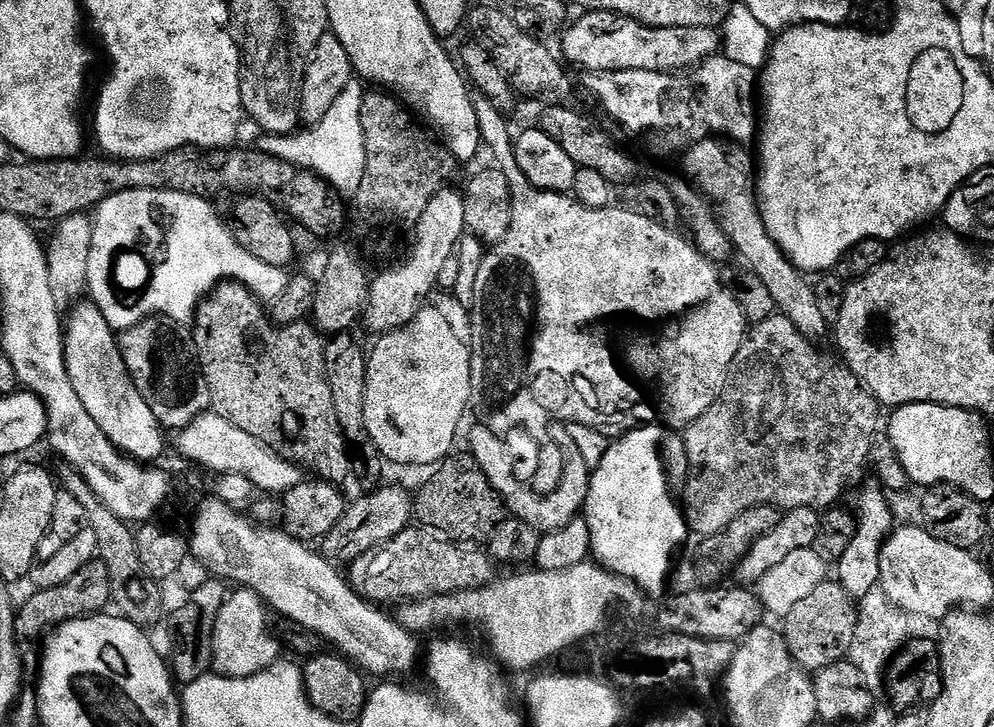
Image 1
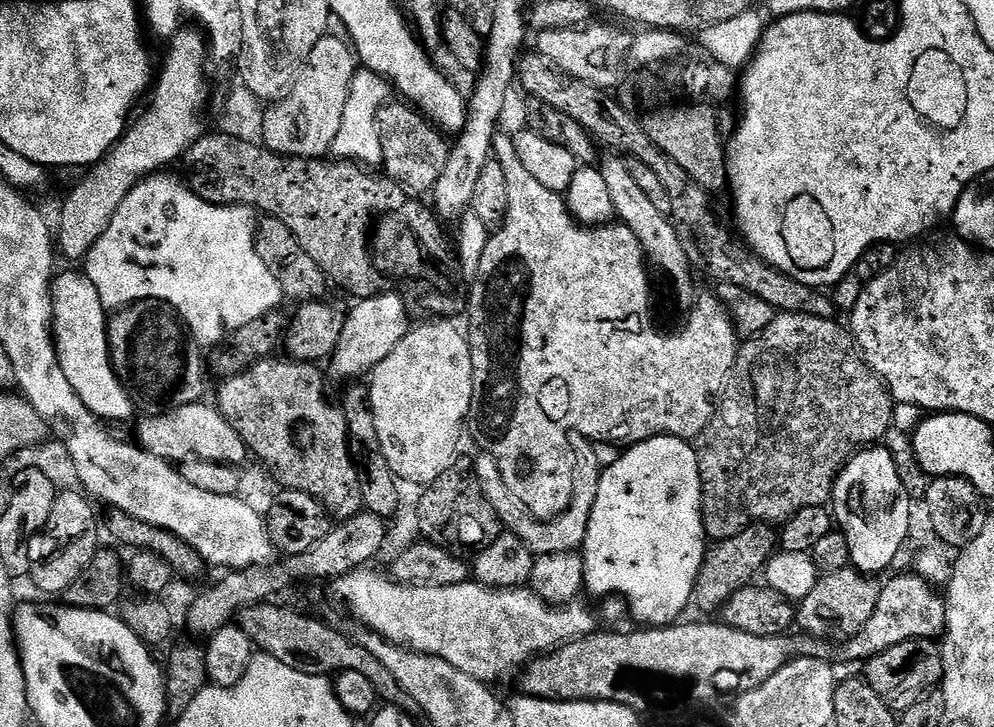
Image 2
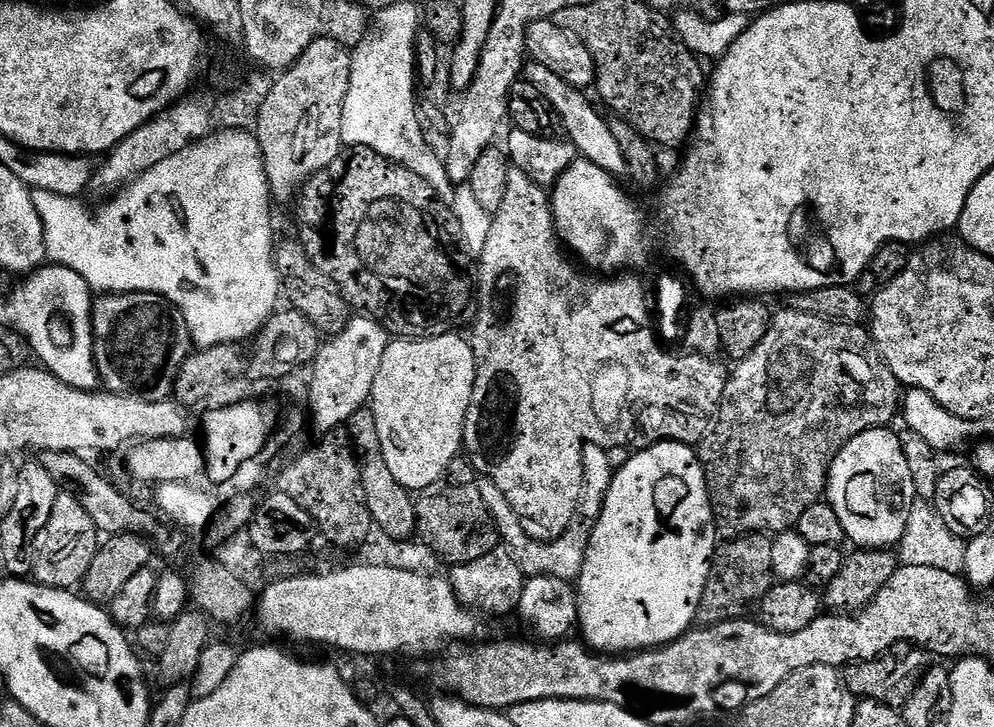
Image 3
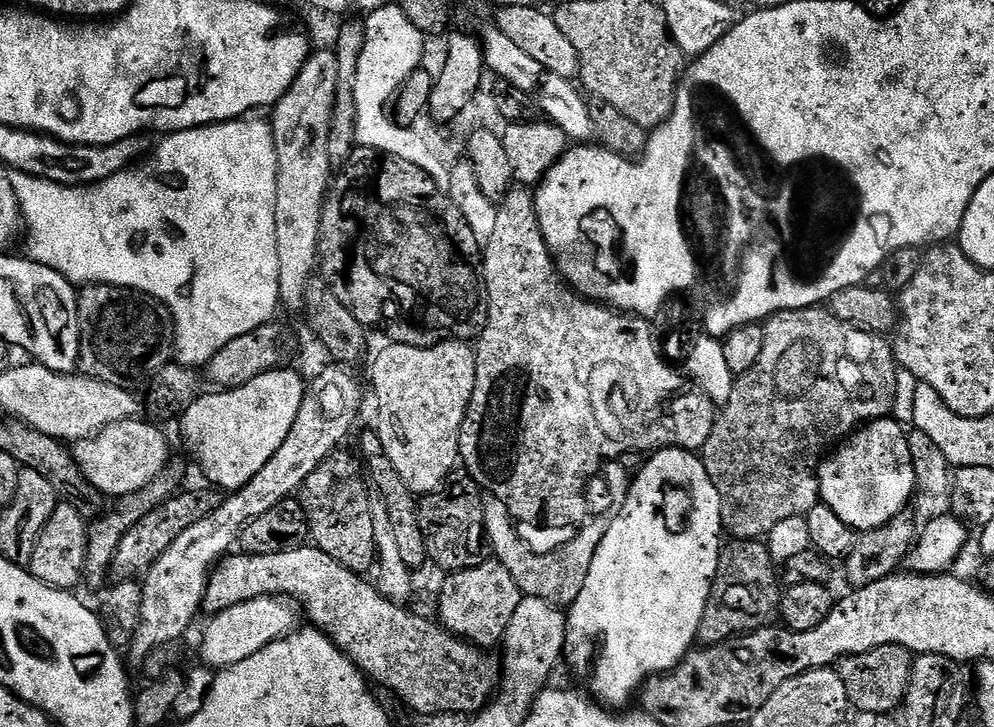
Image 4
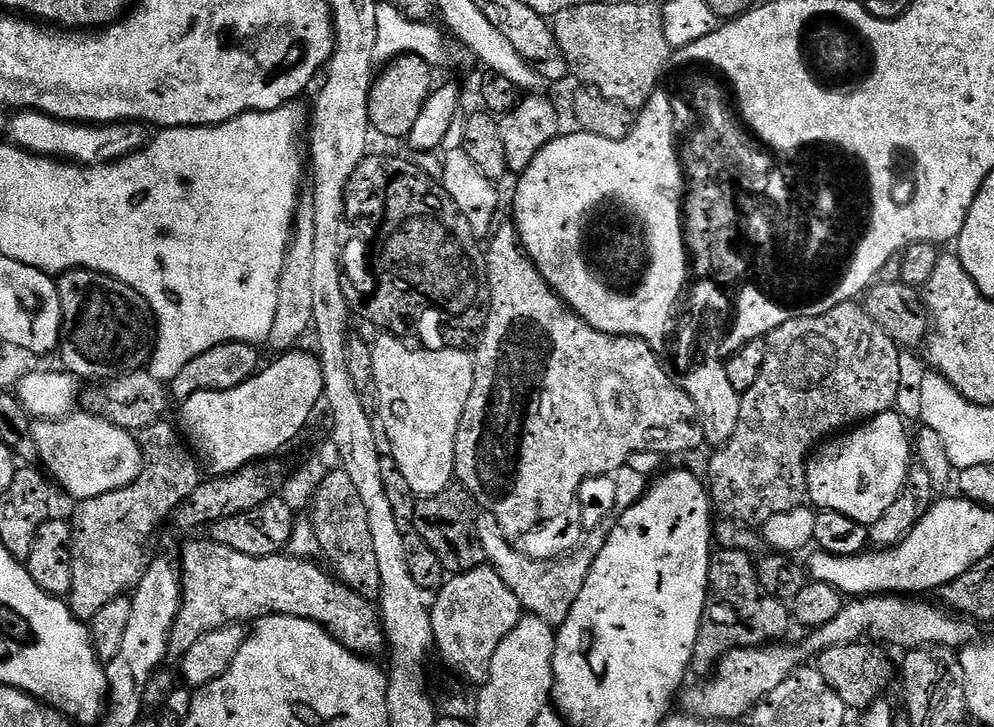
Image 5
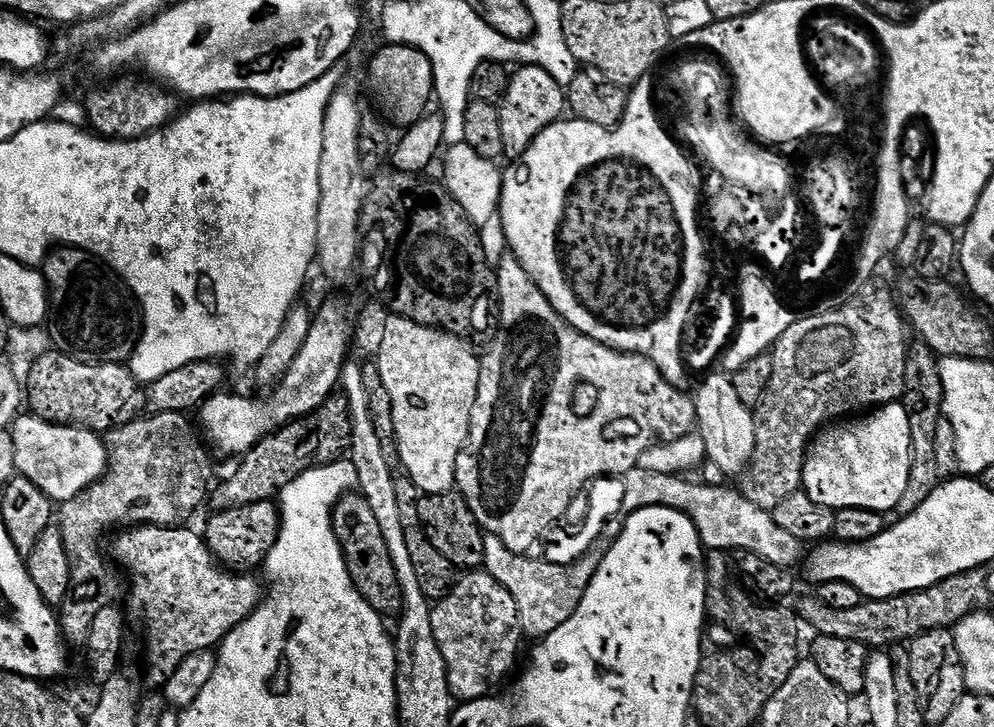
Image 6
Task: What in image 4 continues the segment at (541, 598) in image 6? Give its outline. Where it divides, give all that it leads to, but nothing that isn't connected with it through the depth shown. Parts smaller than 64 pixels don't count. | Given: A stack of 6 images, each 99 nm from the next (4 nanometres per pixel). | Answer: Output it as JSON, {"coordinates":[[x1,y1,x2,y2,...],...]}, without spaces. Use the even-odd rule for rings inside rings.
{"coordinates":[[483,493,482,514,487,547,496,561,506,566,506,570,510,570,510,578,514,578,521,593,524,596,542,598,561,610,571,608,578,594,582,594,582,582,586,582,586,574,590,574,590,562,594,562,594,550,598,550,598,542,602,542,605,525,600,522,585,523,570,542,566,542,560,549,554,550,553,553,540,554,535,553,519,537,512,516,504,503,494,498,494,494]]}

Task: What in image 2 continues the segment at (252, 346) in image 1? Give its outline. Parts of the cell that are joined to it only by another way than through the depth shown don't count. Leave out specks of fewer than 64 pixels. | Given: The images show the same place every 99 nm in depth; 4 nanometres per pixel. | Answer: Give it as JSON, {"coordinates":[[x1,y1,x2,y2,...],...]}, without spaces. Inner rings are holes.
{"coordinates":[[265,358,259,360,258,363,250,365,242,374,227,377,227,379,221,383,224,385,220,388,220,401,218,401,220,413,228,419,230,426,234,426,234,430,238,430,238,434,247,442,251,453,261,460,259,463,267,469,281,489,290,492,310,494,323,508,328,509,329,516,335,518,337,521,349,520,350,517,365,511,365,506,364,499,362,498,362,486,358,482,356,461,353,460,350,451,350,441,348,438,346,418,344,417,344,409,339,403,331,404,331,402,328,401,328,388,324,385,324,376,319,372,321,369,317,367,317,365,307,364,301,360,293,360,291,358,283,358,284,360,276,359,277,358]]}

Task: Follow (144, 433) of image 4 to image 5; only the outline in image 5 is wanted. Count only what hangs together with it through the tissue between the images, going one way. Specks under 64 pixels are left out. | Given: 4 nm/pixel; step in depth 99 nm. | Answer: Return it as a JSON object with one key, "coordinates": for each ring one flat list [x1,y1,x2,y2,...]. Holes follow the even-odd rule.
{"coordinates":[[77,410,60,420,37,419,32,426,32,437,43,469,76,502,130,486,142,474,146,463,145,449,133,433,91,410]]}

